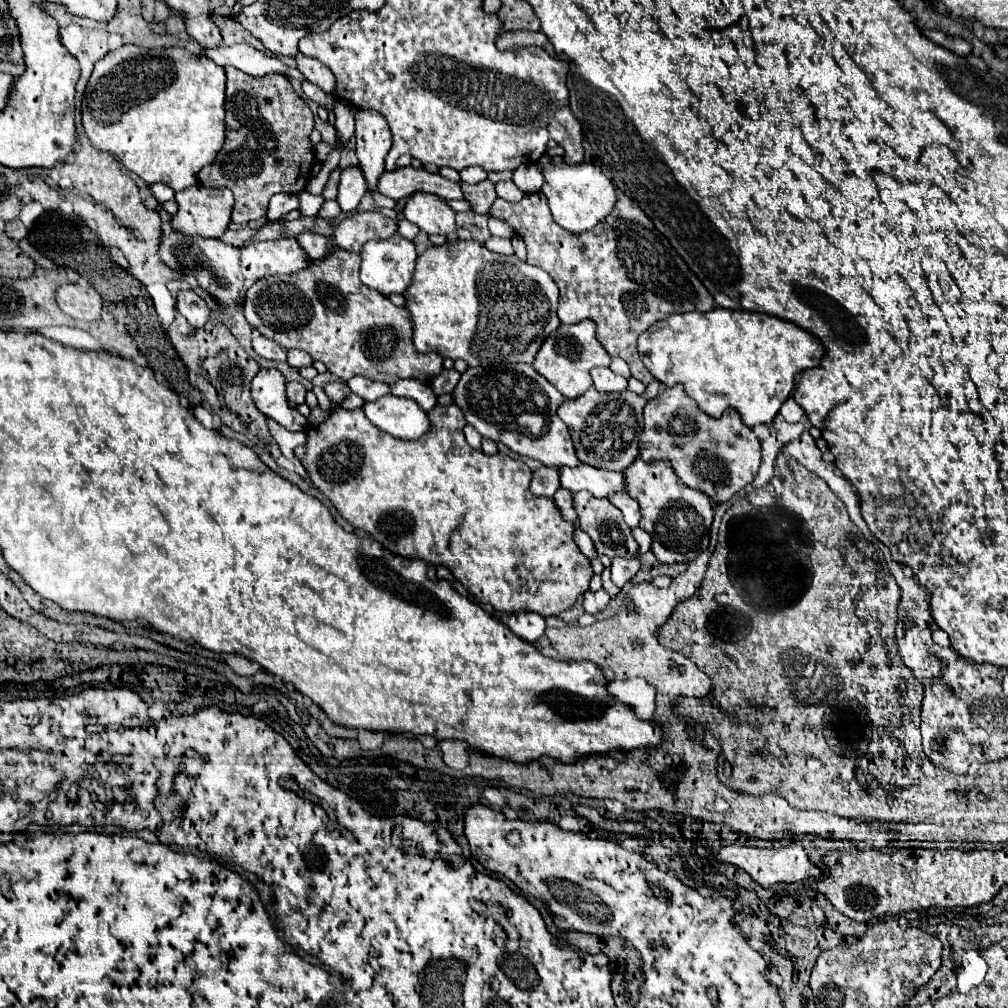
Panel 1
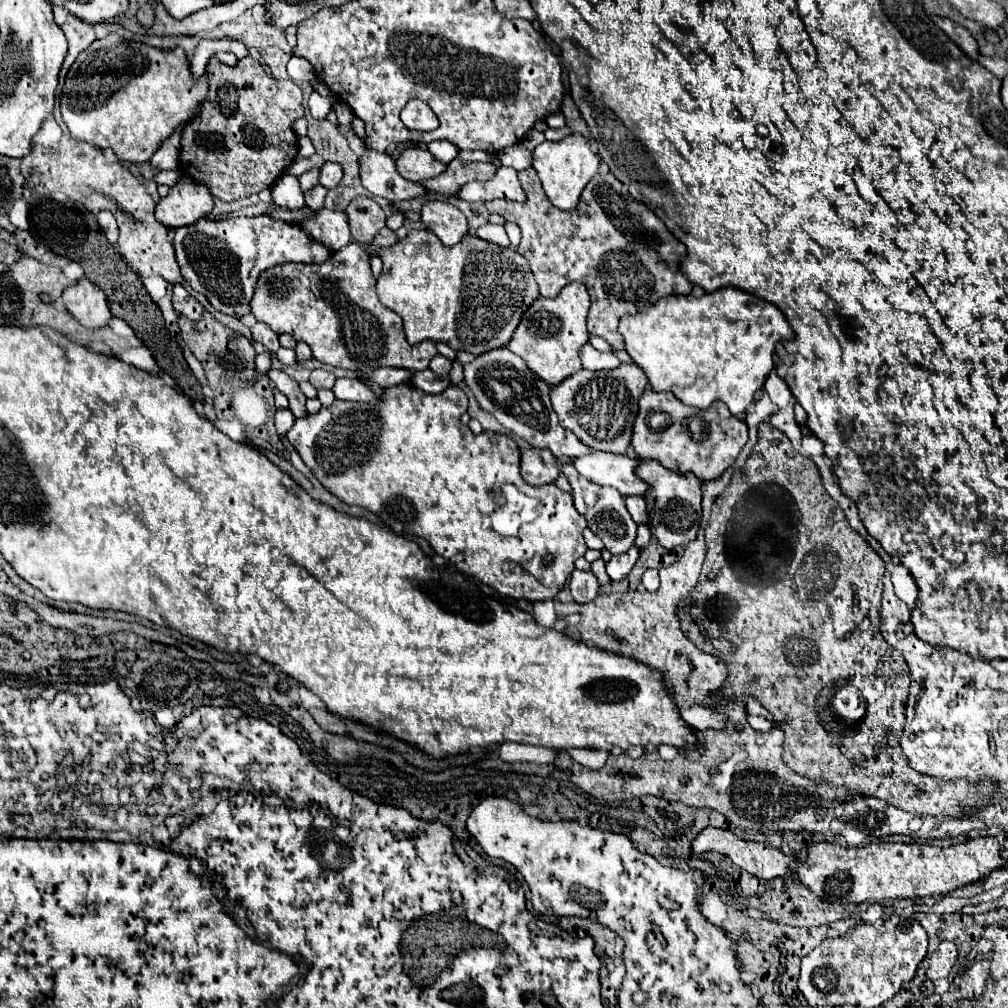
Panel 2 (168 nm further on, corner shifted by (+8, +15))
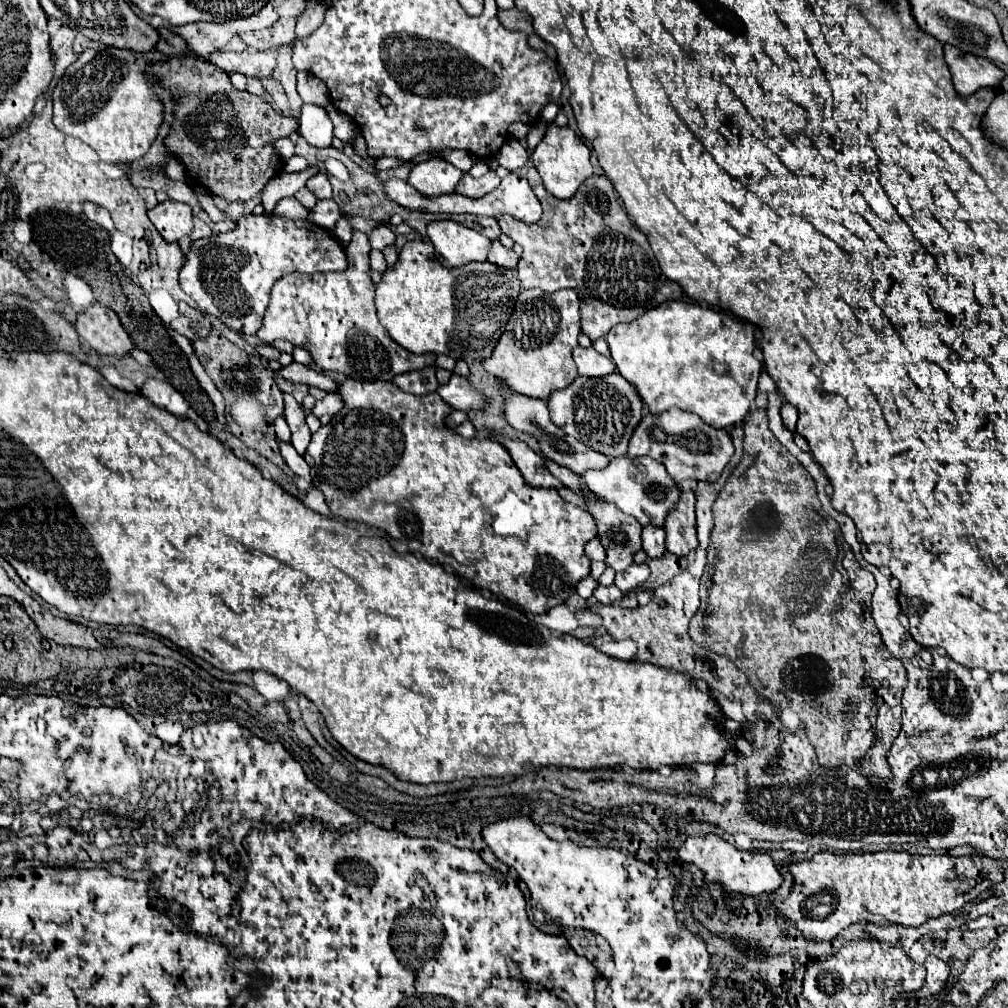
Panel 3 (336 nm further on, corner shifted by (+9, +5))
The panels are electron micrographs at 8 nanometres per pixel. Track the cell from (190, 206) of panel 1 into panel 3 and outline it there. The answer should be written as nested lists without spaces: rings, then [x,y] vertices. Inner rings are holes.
[[[165,201],[157,207],[149,209],[149,219],[161,233],[161,237],[169,243],[179,241],[191,235],[193,229],[193,211],[187,203],[181,201]]]

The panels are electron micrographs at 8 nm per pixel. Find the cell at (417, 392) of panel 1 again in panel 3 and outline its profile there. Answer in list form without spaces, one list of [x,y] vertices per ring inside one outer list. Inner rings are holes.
[[[453,375],[449,383],[437,387],[437,395],[449,403],[453,409],[469,411],[469,409],[481,409],[483,407],[483,395],[475,391],[467,379]]]

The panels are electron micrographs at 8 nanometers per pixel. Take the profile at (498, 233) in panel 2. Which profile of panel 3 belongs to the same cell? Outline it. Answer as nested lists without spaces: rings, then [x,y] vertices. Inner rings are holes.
[[[495,241],[495,243],[491,245],[491,251],[489,251],[487,259],[489,259],[489,261],[493,261],[495,265],[509,267],[509,269],[515,269],[515,265],[517,265],[517,261],[519,261],[517,253],[515,253],[513,249],[503,247],[499,241]]]

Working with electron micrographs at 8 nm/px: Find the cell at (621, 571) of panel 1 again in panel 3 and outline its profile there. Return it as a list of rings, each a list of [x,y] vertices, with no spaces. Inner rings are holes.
[[[633,563],[631,567],[627,567],[625,571],[621,571],[621,573],[615,575],[615,585],[623,593],[627,593],[627,591],[635,589],[637,585],[641,585],[643,581],[647,581],[647,577],[649,577],[649,567],[645,563],[641,563],[641,565]]]

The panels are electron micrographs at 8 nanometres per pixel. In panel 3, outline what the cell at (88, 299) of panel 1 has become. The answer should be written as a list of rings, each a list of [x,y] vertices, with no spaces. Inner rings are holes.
[[[91,303],[85,311],[77,313],[73,325],[79,337],[97,353],[121,357],[133,347],[117,315],[109,307],[103,307],[99,303]]]

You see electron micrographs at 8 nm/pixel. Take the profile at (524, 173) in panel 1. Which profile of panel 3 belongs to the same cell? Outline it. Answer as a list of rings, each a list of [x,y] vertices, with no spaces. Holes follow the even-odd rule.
[[[509,139],[503,145],[503,149],[497,153],[497,161],[509,173],[515,173],[515,171],[519,171],[519,169],[525,167],[525,163],[529,161],[529,153],[521,147],[521,143],[517,139]]]

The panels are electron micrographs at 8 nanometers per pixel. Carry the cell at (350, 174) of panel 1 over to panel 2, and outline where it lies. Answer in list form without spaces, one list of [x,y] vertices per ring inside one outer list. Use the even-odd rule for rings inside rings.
[[[324,163],[324,167],[320,169],[320,185],[326,189],[332,189],[340,183],[342,179],[342,169],[340,165],[332,165],[332,163]]]

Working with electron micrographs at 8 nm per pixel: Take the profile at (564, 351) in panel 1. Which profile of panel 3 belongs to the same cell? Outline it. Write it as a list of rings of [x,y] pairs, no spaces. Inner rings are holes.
[[[527,289],[519,295],[515,311],[495,347],[493,355],[483,361],[489,375],[507,379],[513,391],[527,397],[549,399],[551,391],[565,389],[577,379],[577,367],[573,363],[573,349],[579,345],[579,295],[571,289],[545,293],[539,289]]]

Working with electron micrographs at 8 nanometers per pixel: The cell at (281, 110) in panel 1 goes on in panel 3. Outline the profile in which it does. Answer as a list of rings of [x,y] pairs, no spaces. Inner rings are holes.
[[[171,57],[167,63],[151,65],[145,59],[137,59],[137,63],[149,77],[159,77],[181,99],[181,109],[175,109],[175,121],[165,147],[183,161],[189,179],[205,187],[213,197],[249,201],[283,169],[283,159],[275,153],[273,143],[297,131],[299,123],[293,117],[277,113],[259,95],[237,91],[229,75],[211,61]]]

